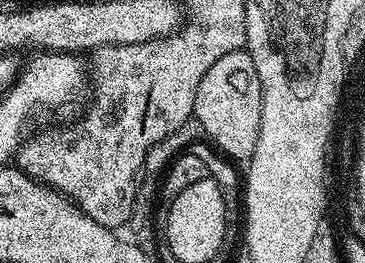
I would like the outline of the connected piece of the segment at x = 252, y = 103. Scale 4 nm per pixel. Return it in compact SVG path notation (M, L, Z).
M245 48L234 50L221 56L221 60L201 76L193 116L201 122L210 145L216 151L231 160L250 160L257 148L261 128L262 99L261 80L257 76L257 68L253 68L253 56Z

